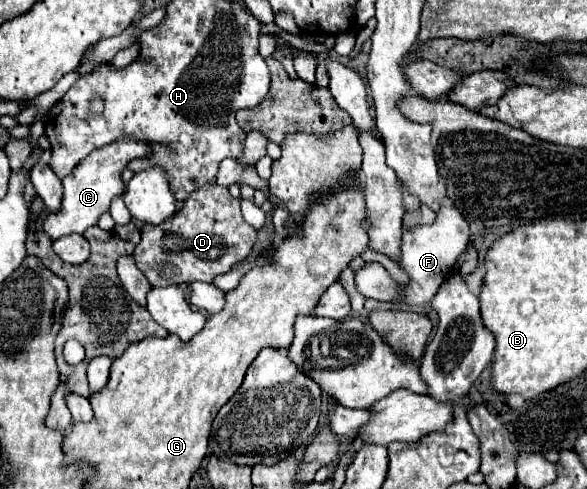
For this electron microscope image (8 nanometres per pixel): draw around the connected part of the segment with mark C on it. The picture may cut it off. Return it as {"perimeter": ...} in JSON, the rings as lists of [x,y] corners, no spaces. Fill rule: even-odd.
{"perimeter":[[[121,139],[121,143],[113,143],[113,147],[103,147],[101,151],[93,151],[93,155],[87,155],[71,175],[63,179],[63,201],[59,211],[49,211],[43,219],[43,231],[51,239],[59,239],[63,235],[71,233],[85,233],[89,227],[97,225],[99,217],[109,209],[109,203],[115,195],[125,191],[125,185],[121,181],[121,171],[125,169],[125,163],[129,159],[145,155],[145,143],[133,143],[133,139]]]}

